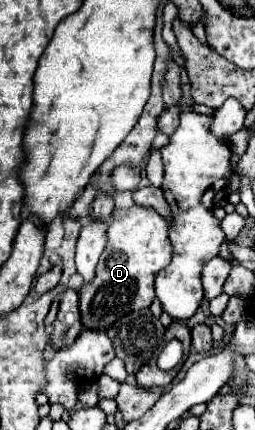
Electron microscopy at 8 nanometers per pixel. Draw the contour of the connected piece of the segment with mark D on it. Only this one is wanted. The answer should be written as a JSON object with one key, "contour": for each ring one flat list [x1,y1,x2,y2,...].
{"contour":[[132,205,128,209,116,209,112,213,108,231,106,231,106,249,96,267,96,277,94,277,94,281,90,281,90,285,84,285,80,289,82,325,86,325,88,329,106,329,108,325,118,321,118,317,122,317,134,309,150,307,150,303,154,299,154,279,172,261,172,245,168,239,168,231,170,231,168,221,152,207]]}

